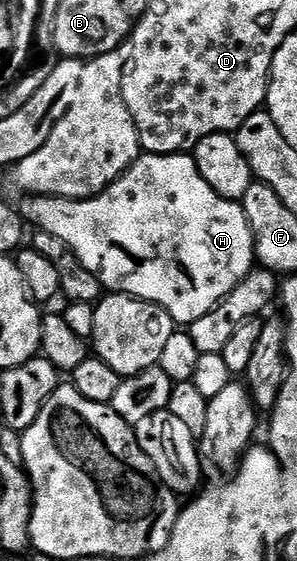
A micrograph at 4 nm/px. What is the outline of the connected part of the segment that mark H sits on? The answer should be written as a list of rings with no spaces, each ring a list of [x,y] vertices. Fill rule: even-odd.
[[[140,153],[131,169],[94,198],[54,198],[36,194],[22,199],[17,213],[28,227],[61,240],[103,285],[104,291],[128,294],[161,306],[180,327],[189,328],[225,299],[256,265],[255,241],[242,205],[222,198],[205,184],[190,153]]]

